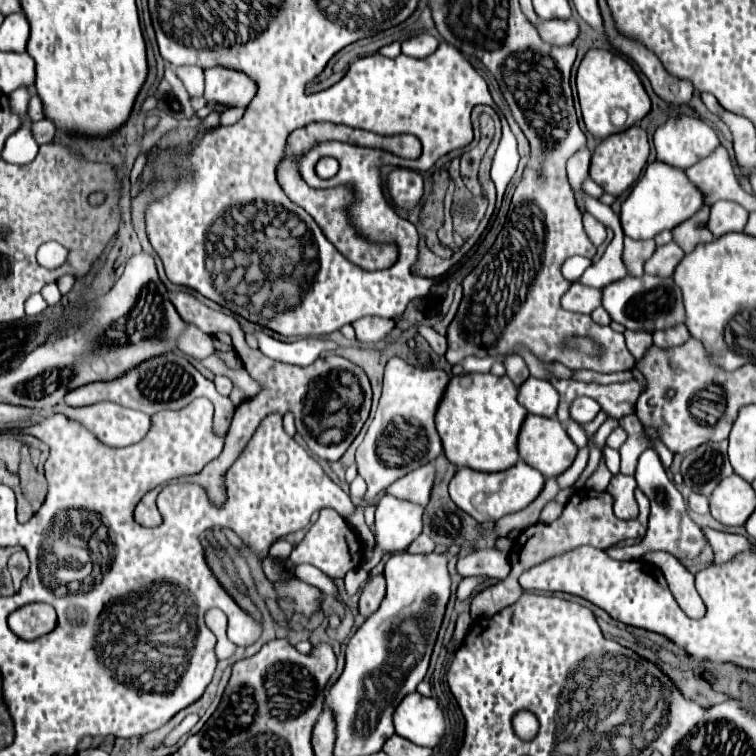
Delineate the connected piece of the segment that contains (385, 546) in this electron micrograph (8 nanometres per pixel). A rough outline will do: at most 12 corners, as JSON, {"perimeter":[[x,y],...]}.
{"perimeter":[[380,494],[372,570],[422,534],[424,506]]}

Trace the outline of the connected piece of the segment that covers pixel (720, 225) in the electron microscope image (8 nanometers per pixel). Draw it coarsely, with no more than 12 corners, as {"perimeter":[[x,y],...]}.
{"perimeter":[[718,200],[710,208],[708,228],[716,238],[742,232],[748,210]]}

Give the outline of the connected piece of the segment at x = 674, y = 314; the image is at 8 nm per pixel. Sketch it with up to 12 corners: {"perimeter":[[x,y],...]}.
{"perimeter":[[626,276],[602,290],[602,306],[628,330],[684,324],[672,278]]}

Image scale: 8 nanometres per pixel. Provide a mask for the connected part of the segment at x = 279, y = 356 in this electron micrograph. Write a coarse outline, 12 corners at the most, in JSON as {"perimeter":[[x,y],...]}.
{"perimeter":[[256,332],[260,352],[272,360],[308,366],[324,338],[280,342]]}

